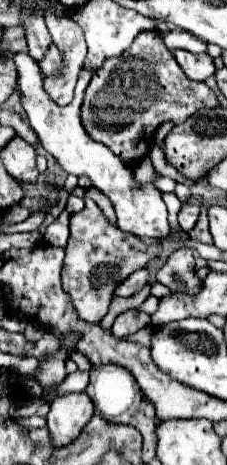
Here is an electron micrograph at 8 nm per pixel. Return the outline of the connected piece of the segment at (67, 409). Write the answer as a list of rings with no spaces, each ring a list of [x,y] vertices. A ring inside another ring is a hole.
[[[67,393],[57,397],[47,415],[47,429],[55,449],[71,445],[91,417],[93,405],[85,393]]]

